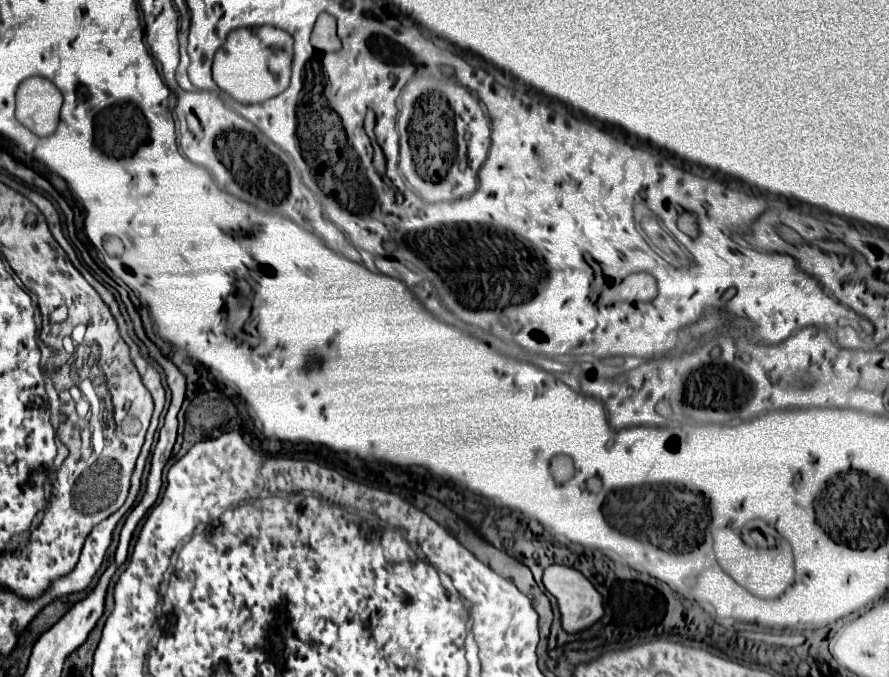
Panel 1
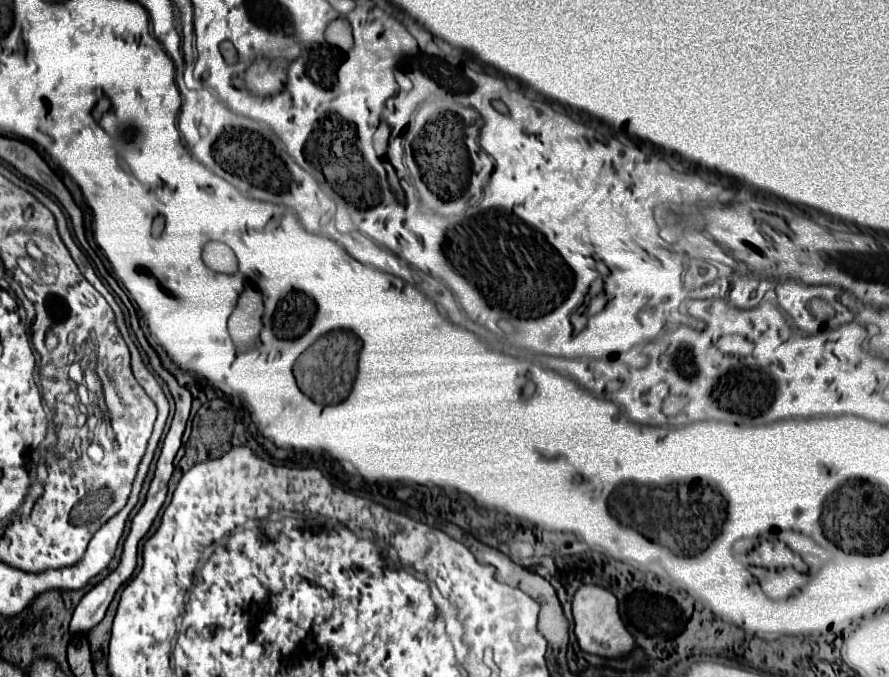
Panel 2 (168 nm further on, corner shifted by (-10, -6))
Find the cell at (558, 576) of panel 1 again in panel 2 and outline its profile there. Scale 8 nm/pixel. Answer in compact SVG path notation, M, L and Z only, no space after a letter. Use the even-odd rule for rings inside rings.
M582 584L572 598L572 614L574 614L574 632L578 638L578 644L584 652L618 658L622 654L628 654L634 648L634 638L624 628L620 614L618 614L618 600L616 596L596 584Z

